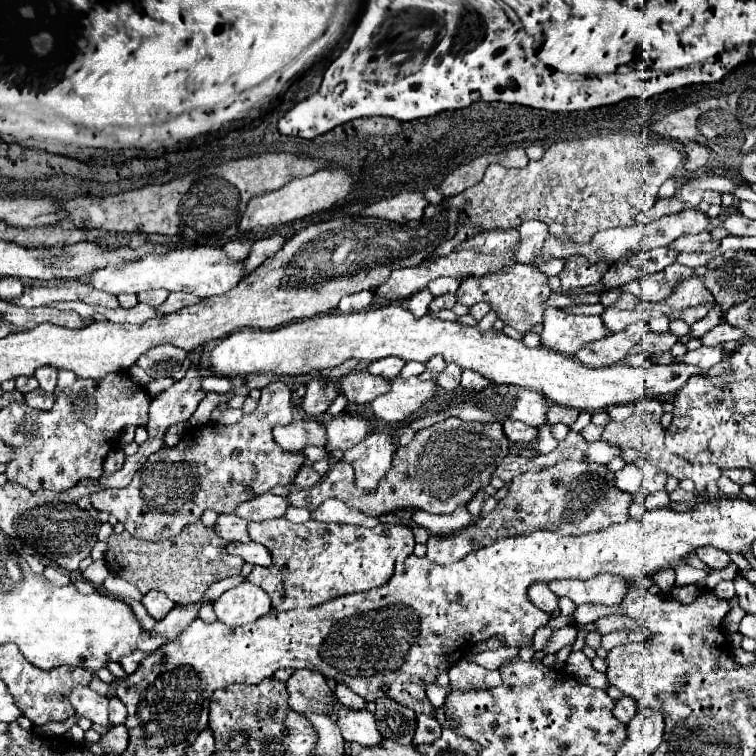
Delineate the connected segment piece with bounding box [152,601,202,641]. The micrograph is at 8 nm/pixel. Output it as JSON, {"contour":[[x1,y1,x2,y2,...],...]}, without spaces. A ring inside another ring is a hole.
{"contour":[[202,601,196,603,192,609,186,609,186,607,182,607,182,609,178,609,178,607,172,609,162,621,158,621,158,625,152,629,152,633,166,635,166,641,174,639,184,627,188,627,188,625,196,619,200,605,202,605]]}

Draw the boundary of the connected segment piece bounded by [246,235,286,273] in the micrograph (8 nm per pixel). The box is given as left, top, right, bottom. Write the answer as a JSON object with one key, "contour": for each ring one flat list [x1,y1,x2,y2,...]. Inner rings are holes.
{"contour":[[272,235,268,239,262,239,262,241,256,241,248,259,246,259,246,273,254,271,258,265,262,265,268,257,272,257,274,253,278,253,286,243,286,237,282,235]]}

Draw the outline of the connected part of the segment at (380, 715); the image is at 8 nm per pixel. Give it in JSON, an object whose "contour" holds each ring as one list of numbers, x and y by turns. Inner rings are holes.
{"contour":[[376,699,376,725,384,739,408,745,416,729,416,713,392,699]]}

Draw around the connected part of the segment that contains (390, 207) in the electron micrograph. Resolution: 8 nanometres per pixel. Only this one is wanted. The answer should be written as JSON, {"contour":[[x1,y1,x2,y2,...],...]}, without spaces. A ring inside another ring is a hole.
{"contour":[[410,191,410,193,398,193,390,199,376,201,372,205,364,207,362,215,396,221,396,223,406,223,406,221,420,219,424,215,426,205,428,205,428,201,422,197,420,191]]}

